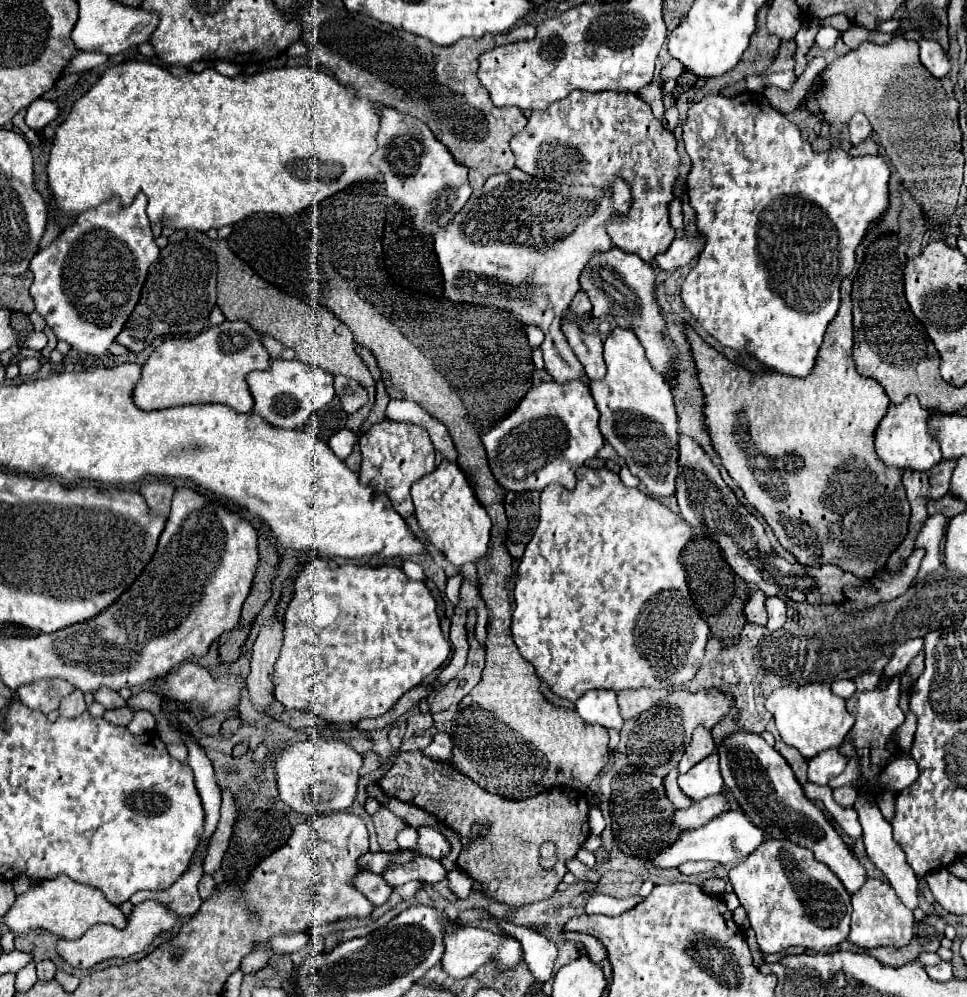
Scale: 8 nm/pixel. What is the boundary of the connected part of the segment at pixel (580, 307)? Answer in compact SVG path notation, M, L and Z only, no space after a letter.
M577 292L577 294L575 294L575 298L573 298L573 302L571 302L571 310L573 310L575 314L579 314L579 316L585 316L585 314L591 312L591 302L589 302L589 298L587 298L585 292Z

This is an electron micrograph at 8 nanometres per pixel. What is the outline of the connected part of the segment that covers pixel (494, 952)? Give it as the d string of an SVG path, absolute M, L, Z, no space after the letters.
M457 926L451 934L447 934L443 938L443 944L445 944L445 952L441 958L441 966L447 972L447 976L451 976L451 978L467 978L469 974L473 974L481 966L485 966L491 958L499 960L499 972L501 972L505 968L515 966L523 956L521 944L517 940L501 938L493 932L477 928L477 926Z

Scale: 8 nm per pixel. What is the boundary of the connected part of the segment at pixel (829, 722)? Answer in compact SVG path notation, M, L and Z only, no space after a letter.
M805 684L805 686L781 686L765 700L765 708L773 714L777 730L783 742L795 746L803 758L837 748L853 726L853 716L845 708L845 700L835 696L829 684Z

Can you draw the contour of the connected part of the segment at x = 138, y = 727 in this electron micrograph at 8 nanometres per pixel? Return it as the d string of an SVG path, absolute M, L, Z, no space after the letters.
M135 712L131 722L127 724L129 732L139 734L139 732L151 732L155 728L155 718L151 712Z

